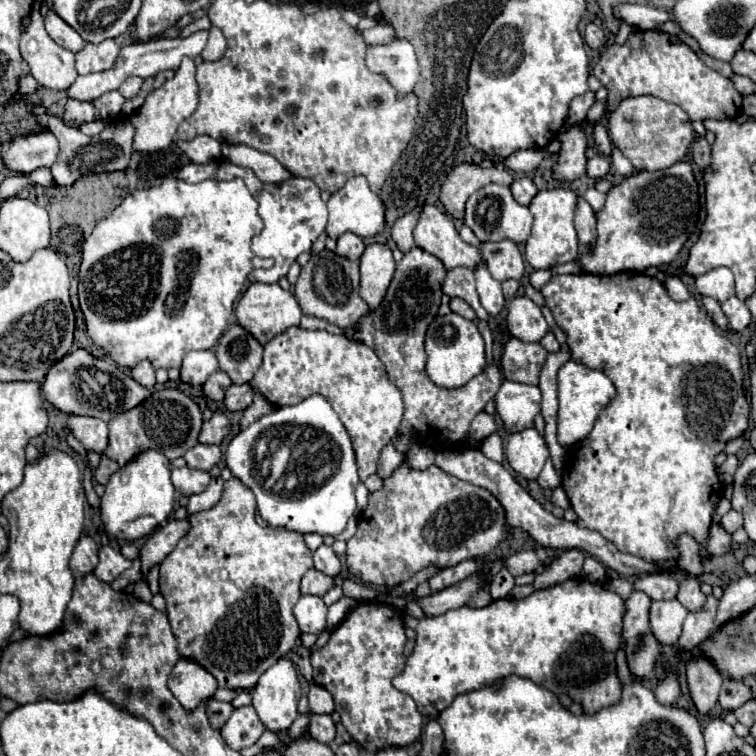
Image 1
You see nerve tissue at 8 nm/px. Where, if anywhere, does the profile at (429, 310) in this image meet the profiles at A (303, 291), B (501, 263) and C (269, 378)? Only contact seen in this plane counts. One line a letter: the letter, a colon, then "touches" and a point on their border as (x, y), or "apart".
A: touches (358, 324)
B: apart
C: touches (387, 375)

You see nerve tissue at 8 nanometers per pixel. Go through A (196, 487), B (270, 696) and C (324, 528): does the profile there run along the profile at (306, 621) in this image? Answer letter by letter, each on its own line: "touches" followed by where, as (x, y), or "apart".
A: apart
B: apart
C: apart

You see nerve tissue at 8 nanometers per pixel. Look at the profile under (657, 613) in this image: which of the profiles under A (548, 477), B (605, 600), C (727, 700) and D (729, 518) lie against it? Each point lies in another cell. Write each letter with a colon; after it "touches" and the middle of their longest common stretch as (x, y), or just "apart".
A: apart
B: apart
C: apart
D: apart

